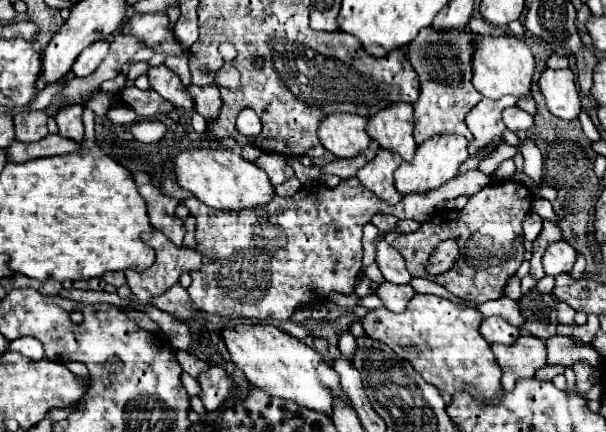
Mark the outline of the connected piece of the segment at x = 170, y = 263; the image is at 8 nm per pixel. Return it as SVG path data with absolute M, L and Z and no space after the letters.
M154 229L150 235L142 235L142 239L156 251L156 261L146 269L146 271L134 271L134 269L128 269L124 271L126 275L126 281L128 281L128 287L132 289L134 297L142 303L148 303L150 297L154 295L160 295L164 293L166 289L170 289L182 271L194 271L194 269L200 269L200 253L196 249L188 249L188 247L178 247L174 245L162 231Z

